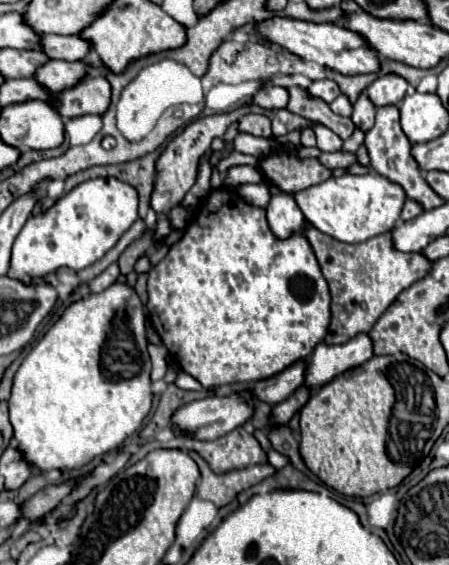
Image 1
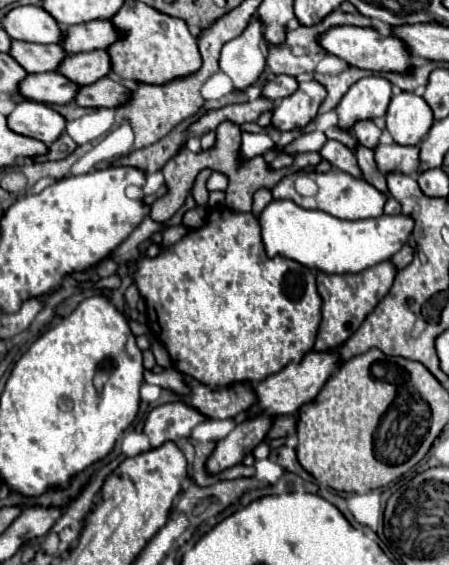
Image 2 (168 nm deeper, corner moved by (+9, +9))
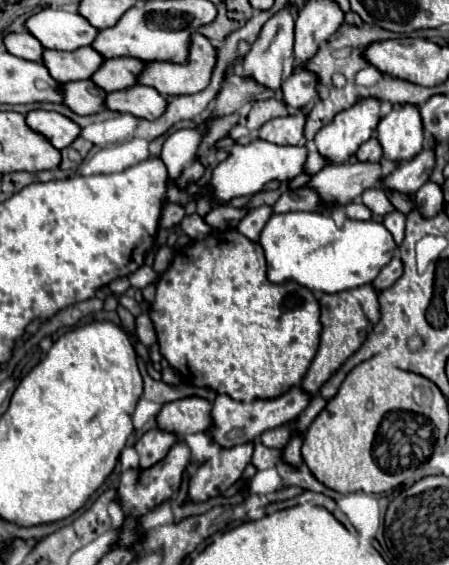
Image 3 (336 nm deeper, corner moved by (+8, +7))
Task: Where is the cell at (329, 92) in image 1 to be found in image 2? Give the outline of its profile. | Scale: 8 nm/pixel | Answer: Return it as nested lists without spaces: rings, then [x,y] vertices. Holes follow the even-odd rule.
[[[315,79],[303,81],[303,83],[299,83],[297,91],[291,97],[283,99],[273,109],[273,121],[271,123],[279,131],[301,129],[317,115],[325,97],[327,97],[327,91],[323,89],[323,85],[319,81],[315,81]]]

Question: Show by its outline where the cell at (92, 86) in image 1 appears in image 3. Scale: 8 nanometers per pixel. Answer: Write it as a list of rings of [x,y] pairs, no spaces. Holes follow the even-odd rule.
[[[134,85],[124,91],[108,93],[106,105],[112,111],[120,113],[132,113],[140,119],[158,119],[164,113],[164,107],[168,107],[168,99],[160,95],[154,87],[146,85]]]

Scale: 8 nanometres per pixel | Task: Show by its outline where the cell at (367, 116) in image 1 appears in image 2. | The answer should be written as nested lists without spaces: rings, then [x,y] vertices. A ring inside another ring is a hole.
[[[357,121],[353,125],[353,135],[357,137],[357,141],[369,149],[375,149],[377,143],[379,143],[379,135],[381,135],[381,129],[379,129],[379,123],[375,121]]]

